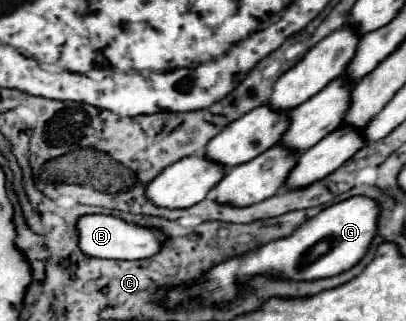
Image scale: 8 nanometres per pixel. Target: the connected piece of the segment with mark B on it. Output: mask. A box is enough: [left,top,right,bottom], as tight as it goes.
[78,215,168,259]

